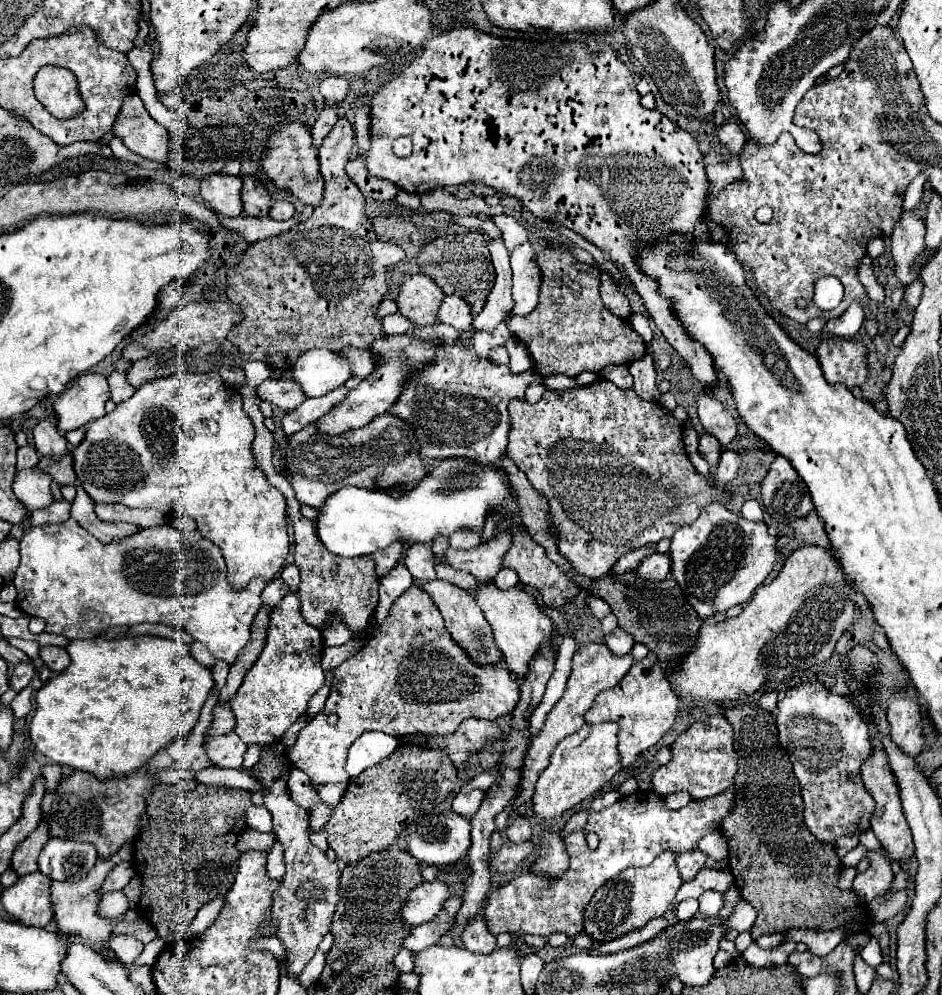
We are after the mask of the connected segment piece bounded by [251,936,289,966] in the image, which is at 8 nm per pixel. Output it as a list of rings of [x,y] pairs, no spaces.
[[[273,936],[273,938],[263,938],[263,940],[255,940],[251,946],[253,946],[253,948],[265,948],[265,950],[273,952],[283,966],[287,964],[287,958],[289,958],[289,956],[285,954],[285,946],[281,944],[281,940],[277,940],[277,936]]]

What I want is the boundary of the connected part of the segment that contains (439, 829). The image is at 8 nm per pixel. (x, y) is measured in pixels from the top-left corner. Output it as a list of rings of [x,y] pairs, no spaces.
[[[453,810],[439,814],[431,826],[411,832],[409,852],[429,866],[453,866],[465,860],[471,848],[471,824]]]

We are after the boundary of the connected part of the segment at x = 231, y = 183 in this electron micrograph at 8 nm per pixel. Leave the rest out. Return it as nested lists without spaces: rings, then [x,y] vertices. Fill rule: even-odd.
[[[217,172],[203,178],[201,196],[211,210],[229,218],[237,218],[243,212],[241,188],[243,180],[239,176],[227,176]]]

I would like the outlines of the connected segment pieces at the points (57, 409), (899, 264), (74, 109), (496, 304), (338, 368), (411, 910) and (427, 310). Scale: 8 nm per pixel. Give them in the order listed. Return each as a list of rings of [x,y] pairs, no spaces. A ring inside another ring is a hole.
[[[83,374],[77,380],[81,384],[73,384],[53,402],[57,428],[63,432],[77,430],[89,420],[105,416],[105,402],[109,400],[107,378],[101,374]]]
[[[903,212],[901,218],[895,222],[893,234],[891,234],[891,254],[895,260],[895,272],[901,284],[911,284],[917,274],[913,274],[915,258],[925,248],[925,224],[915,216],[915,212]]]
[[[46,66],[34,78],[35,96],[57,118],[71,118],[85,110],[85,102],[77,92],[73,74],[59,66]]]
[[[503,240],[489,242],[491,260],[495,266],[495,286],[487,296],[485,308],[473,320],[473,330],[493,330],[501,320],[511,314],[513,298],[511,298],[511,266],[509,266],[509,252],[503,246]]]
[[[315,348],[297,358],[293,364],[293,378],[301,384],[305,396],[315,398],[339,388],[347,378],[351,378],[351,370],[335,352]]]
[[[423,882],[415,890],[411,890],[405,906],[401,909],[405,927],[415,928],[423,922],[433,920],[447,896],[451,896],[451,892],[443,882]]]
[[[405,274],[399,286],[397,310],[417,326],[427,326],[437,322],[437,310],[443,300],[441,288],[429,280],[429,276]]]

